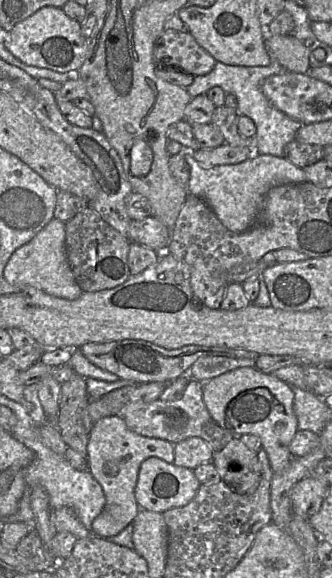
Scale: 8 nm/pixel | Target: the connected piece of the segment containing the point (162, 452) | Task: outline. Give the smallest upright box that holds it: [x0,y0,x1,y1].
[87,415,174,538]

